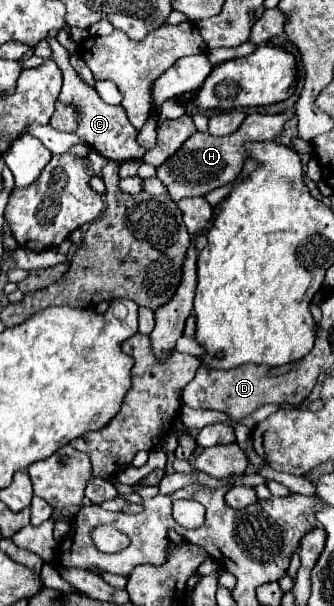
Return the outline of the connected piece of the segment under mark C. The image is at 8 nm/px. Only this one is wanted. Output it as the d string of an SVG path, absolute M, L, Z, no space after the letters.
M47 36L47 42L51 46L51 58L53 62L59 66L59 70L63 72L63 88L59 94L59 102L73 106L77 116L79 116L79 126L73 134L77 134L81 140L85 140L93 150L97 150L101 156L115 160L115 162L125 162L125 160L141 160L145 154L145 148L137 144L137 130L135 126L127 120L125 110L121 106L111 106L105 104L99 94L95 92L95 88L91 88L89 84L85 84L79 74L73 70L73 66L69 64L69 52L67 48L63 48L55 36Z

